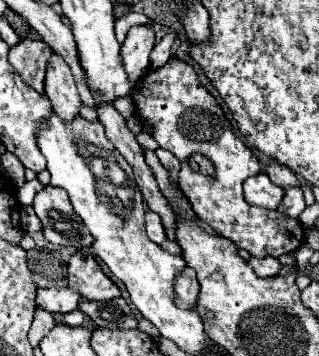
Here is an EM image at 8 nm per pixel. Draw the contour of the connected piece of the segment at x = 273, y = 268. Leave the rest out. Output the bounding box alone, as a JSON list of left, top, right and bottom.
[248,257,282,277]

